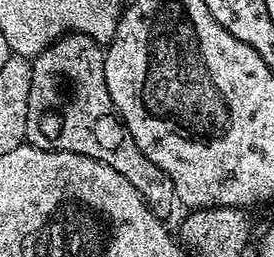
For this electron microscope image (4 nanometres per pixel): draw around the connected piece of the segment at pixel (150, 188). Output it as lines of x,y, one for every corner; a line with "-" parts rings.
73,32
65,34
60,39
41,50
31,61
32,81
30,82
30,102
26,114
26,140
36,148
55,150
57,152
73,152
94,158
122,174
138,194
146,202
146,206
155,215
168,218
172,207
177,207
174,182
162,171
142,150
138,150
138,142
128,133
128,128
120,119
120,113
112,104
110,90
106,86
106,70
104,69
105,49
97,44
92,37

